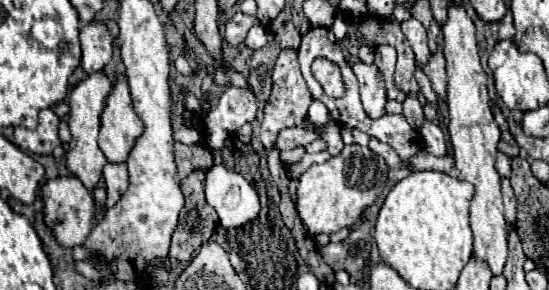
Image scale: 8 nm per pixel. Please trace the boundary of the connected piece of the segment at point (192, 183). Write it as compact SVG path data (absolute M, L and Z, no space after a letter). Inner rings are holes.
M205 169L193 171L181 181L181 191L185 195L185 207L179 213L179 225L171 239L169 257L189 263L195 249L207 243L217 229L217 213L203 195L205 187Z

